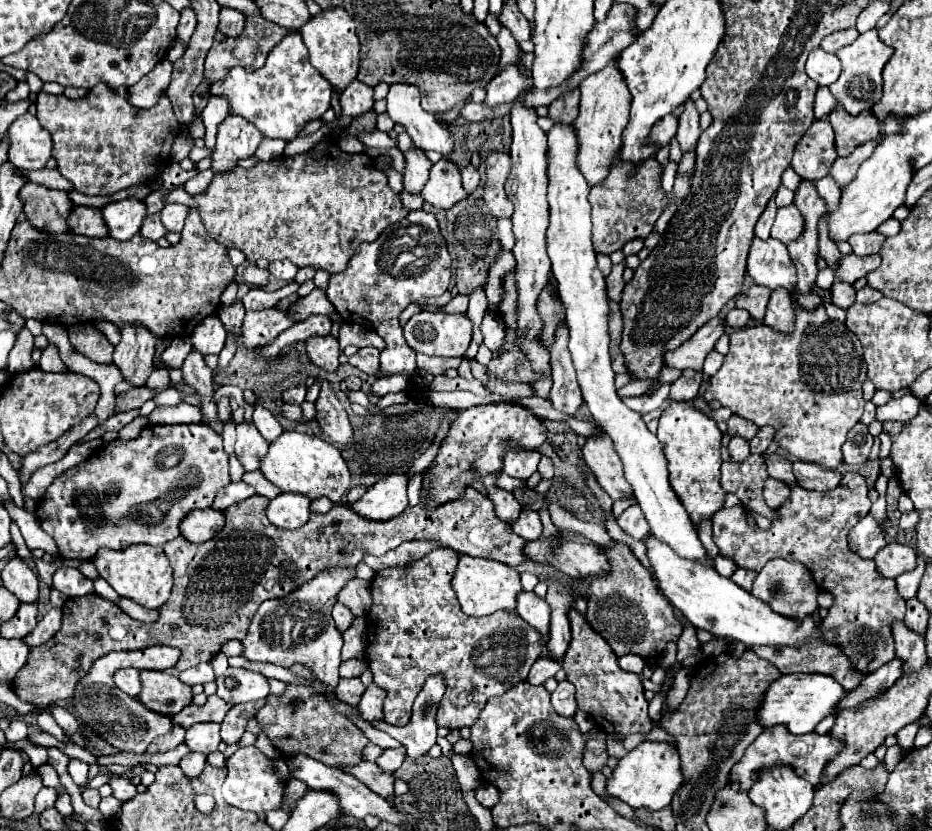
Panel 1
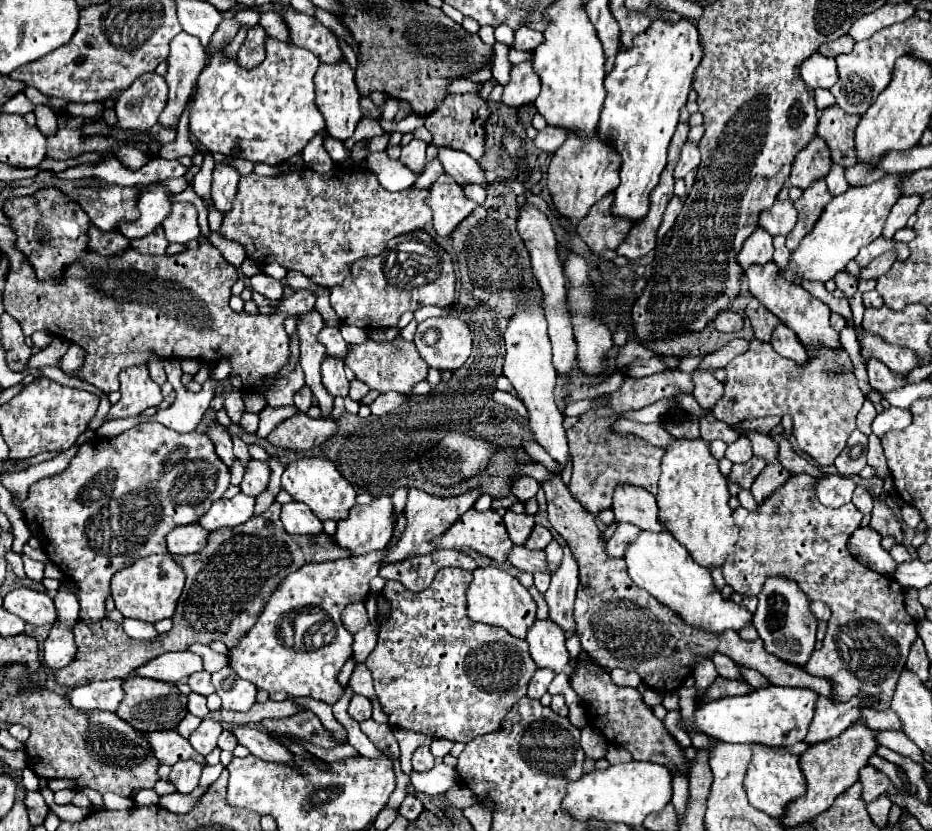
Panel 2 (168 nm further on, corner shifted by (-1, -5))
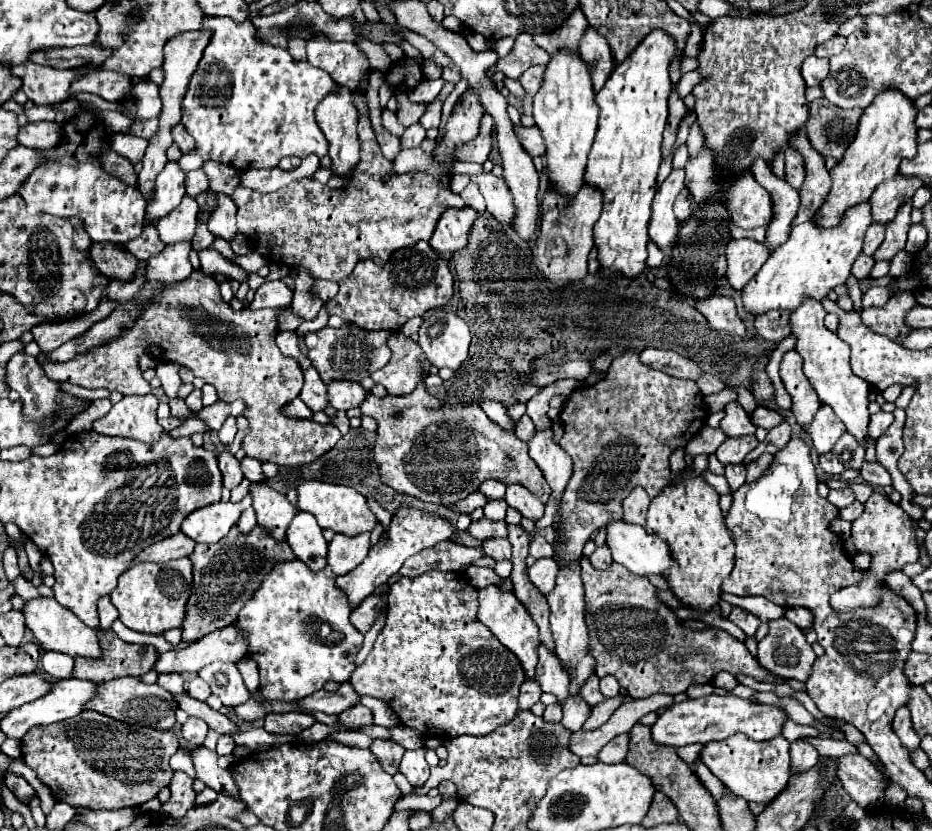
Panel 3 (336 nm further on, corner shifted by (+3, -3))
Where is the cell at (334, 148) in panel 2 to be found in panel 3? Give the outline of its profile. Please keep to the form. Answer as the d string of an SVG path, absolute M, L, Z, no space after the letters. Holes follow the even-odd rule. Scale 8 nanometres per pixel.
M205 17L203 29L213 29L213 37L203 51L199 69L193 73L181 105L181 123L195 139L193 151L185 153L179 159L181 169L201 169L207 161L219 161L235 167L237 171L265 169L275 167L283 157L289 155L301 159L307 155L327 155L329 145L315 121L315 107L323 97L327 97L327 93L335 93L339 89L329 73L323 73L323 69L315 69L313 65L309 65L309 61L295 61L287 49L263 43L257 37L251 21L237 25L235 21L227 21L227 17Z

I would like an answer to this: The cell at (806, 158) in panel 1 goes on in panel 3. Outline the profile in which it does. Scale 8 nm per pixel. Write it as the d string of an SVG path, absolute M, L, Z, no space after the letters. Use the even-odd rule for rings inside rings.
M787 147L787 149L785 149L785 181L787 181L793 189L801 189L803 179L805 179L803 159L799 157L799 153L795 153L795 149Z

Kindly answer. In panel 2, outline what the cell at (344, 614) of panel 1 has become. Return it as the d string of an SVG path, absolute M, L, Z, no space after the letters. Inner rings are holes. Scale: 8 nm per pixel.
M351 603L343 609L343 615L341 615L341 621L345 625L345 629L355 635L359 629L363 629L367 625L367 611L363 607L363 603Z

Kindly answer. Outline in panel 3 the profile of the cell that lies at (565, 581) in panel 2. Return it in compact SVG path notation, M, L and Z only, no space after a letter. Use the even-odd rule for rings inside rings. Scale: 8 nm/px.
M625 351L613 359L611 369L605 379L595 385L575 389L561 409L561 421L565 435L561 439L561 449L567 451L573 459L573 477L565 489L563 505L561 505L561 525L559 537L563 537L565 559L581 557L583 545L589 541L591 533L601 529L613 519L623 517L623 499L635 489L643 487L651 497L655 497L665 485L671 481L669 471L669 455L675 449L685 447L697 431L707 423L709 409L703 393L699 391L695 381L673 379L663 371L655 371L639 361L639 353Z

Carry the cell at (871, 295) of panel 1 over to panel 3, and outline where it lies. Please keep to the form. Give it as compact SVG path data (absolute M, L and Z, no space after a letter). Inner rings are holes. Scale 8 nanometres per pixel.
M871 287L863 295L863 307L883 307L889 301L891 293L887 287Z

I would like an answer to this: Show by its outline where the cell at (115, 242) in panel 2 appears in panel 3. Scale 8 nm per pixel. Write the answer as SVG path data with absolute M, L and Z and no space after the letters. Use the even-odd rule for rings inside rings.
M93 243L91 259L95 261L97 269L103 275L119 281L131 279L139 267L139 261L131 257L131 253L123 249L123 245L115 245L115 243Z

